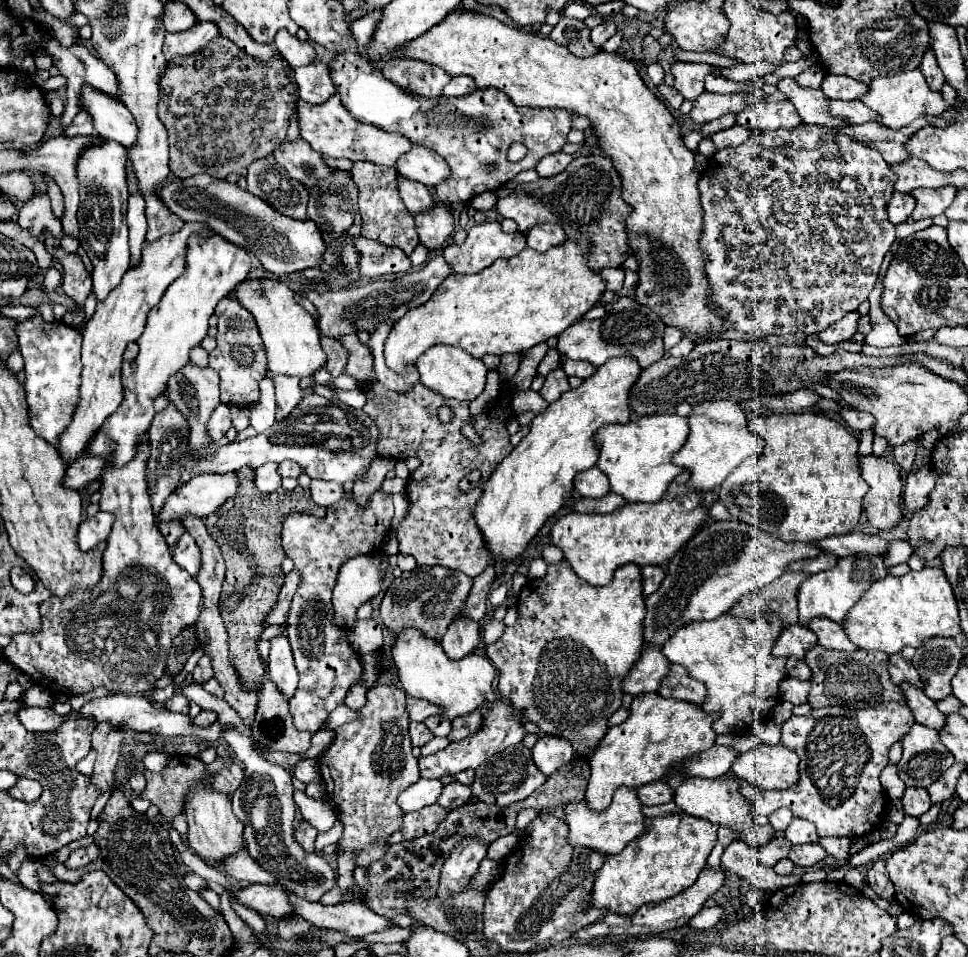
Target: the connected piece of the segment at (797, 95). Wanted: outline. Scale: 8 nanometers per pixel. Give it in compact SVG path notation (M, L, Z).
M783 79L777 83L777 89L797 107L799 115L803 117L803 123L821 123L827 127L849 127L851 121L843 121L841 117L833 117L829 113L829 101L827 95L821 89L811 89L797 85L795 79Z

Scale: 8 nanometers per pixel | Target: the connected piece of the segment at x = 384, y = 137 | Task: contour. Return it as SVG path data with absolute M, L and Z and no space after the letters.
M333 95L331 101L325 101L323 105L303 105L299 101L299 129L301 139L305 139L315 151L329 155L329 157L343 157L353 163L357 161L371 161L379 167L395 167L399 157L405 155L411 149L411 141L407 137L397 133L387 133L383 129L375 129L373 125L363 125L361 121L355 121L347 109L341 105L339 95Z

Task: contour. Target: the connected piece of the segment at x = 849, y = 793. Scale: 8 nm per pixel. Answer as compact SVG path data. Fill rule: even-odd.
M889 701L867 709L847 709L837 705L811 709L809 713L793 715L789 721L783 723L781 743L793 749L801 759L799 781L793 787L785 791L763 791L759 787L747 785L741 779L735 781L739 783L741 793L753 803L755 811L761 815L771 815L779 807L789 807L795 817L815 823L819 837L861 837L863 833L877 829L883 823L883 817L887 817L885 813L887 799L879 783L879 773L887 765L891 745L902 739L915 722L909 707L899 701Z

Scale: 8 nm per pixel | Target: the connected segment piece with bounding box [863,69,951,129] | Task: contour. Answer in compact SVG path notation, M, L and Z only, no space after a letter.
M919 69L913 71L905 71L901 75L895 77L877 77L871 81L871 89L867 93L867 97L863 97L863 103L867 107L871 107L875 113L881 115L881 123L891 127L891 129L899 129L903 125L909 125L913 119L921 117L921 115L941 115L945 113L951 105L943 99L941 91L931 91L923 73Z

